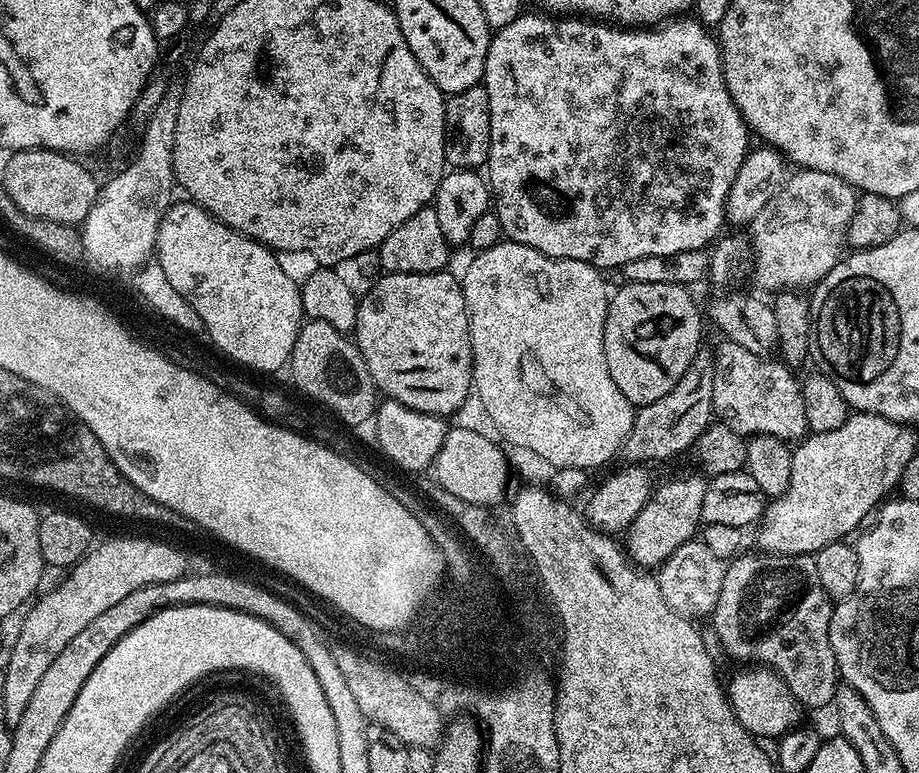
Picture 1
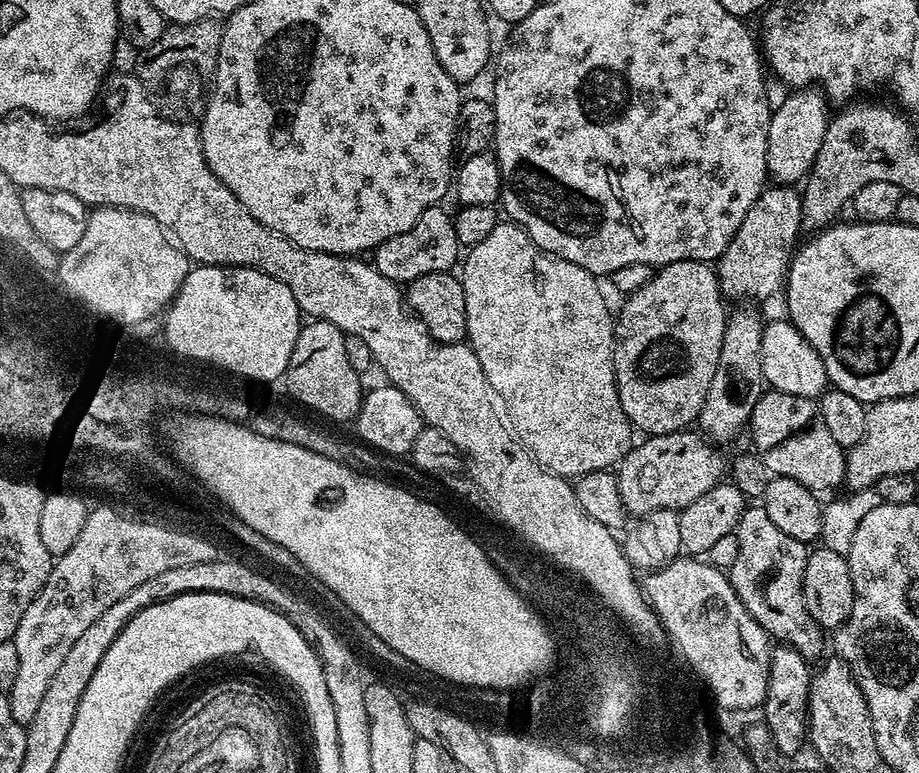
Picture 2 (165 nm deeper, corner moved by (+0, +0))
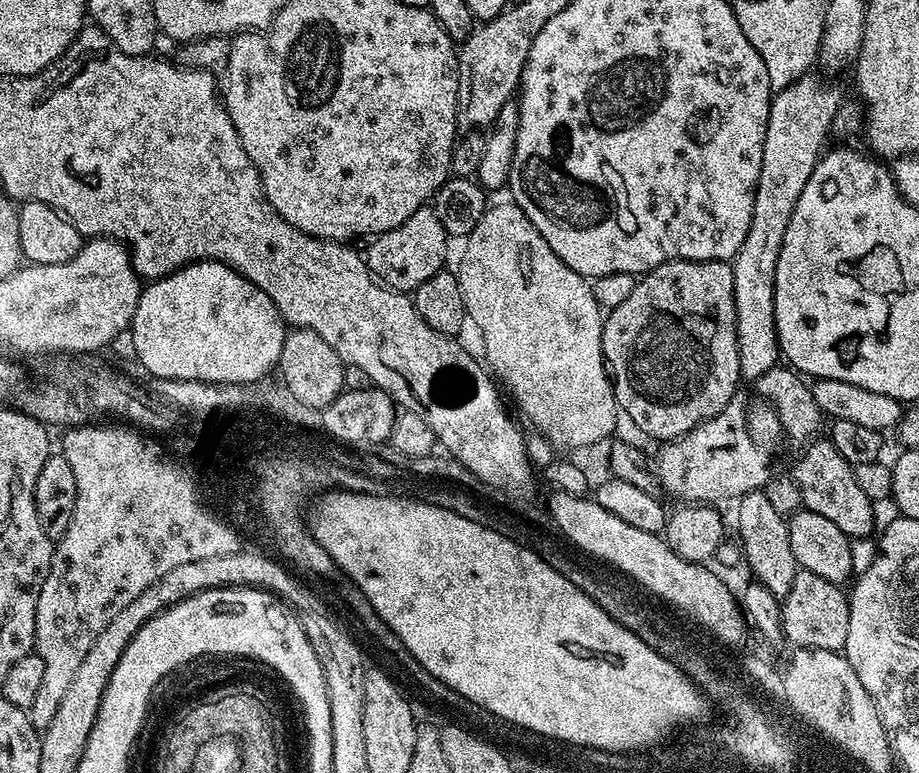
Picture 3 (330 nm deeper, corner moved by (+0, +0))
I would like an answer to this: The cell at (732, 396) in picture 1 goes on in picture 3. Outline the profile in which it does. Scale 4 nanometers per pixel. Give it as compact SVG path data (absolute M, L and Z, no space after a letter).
M831 439L813 440L792 466L790 474L802 490L803 507L814 514L822 514L822 518L828 519L829 522L834 522L834 526L838 526L838 530L842 530L849 538L871 534L874 501L862 494L856 481L855 467L846 462L846 458L838 454L838 450L834 450Z

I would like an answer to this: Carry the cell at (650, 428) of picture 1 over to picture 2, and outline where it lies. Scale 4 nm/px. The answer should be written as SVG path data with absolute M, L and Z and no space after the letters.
M793 185L765 187L758 202L747 211L730 245L716 262L723 295L730 300L764 300L772 297L779 289L781 291L787 283L788 267L801 232L801 193Z

